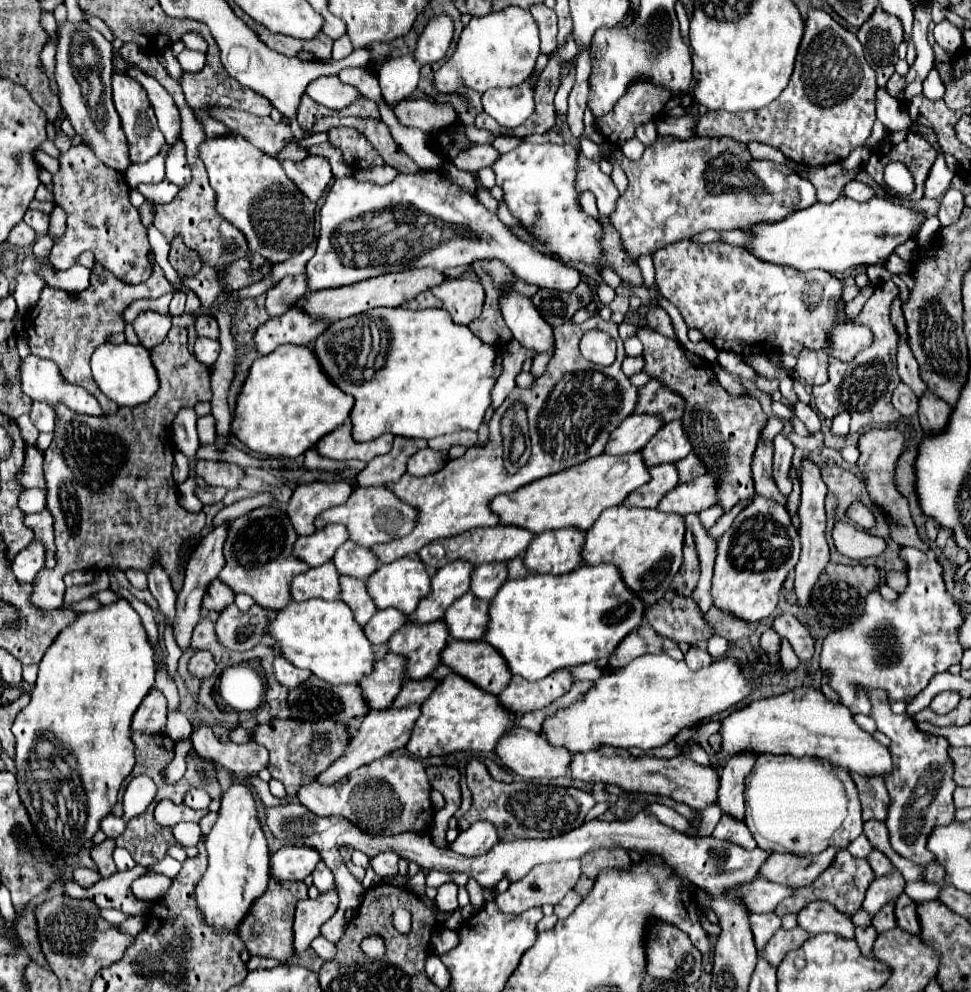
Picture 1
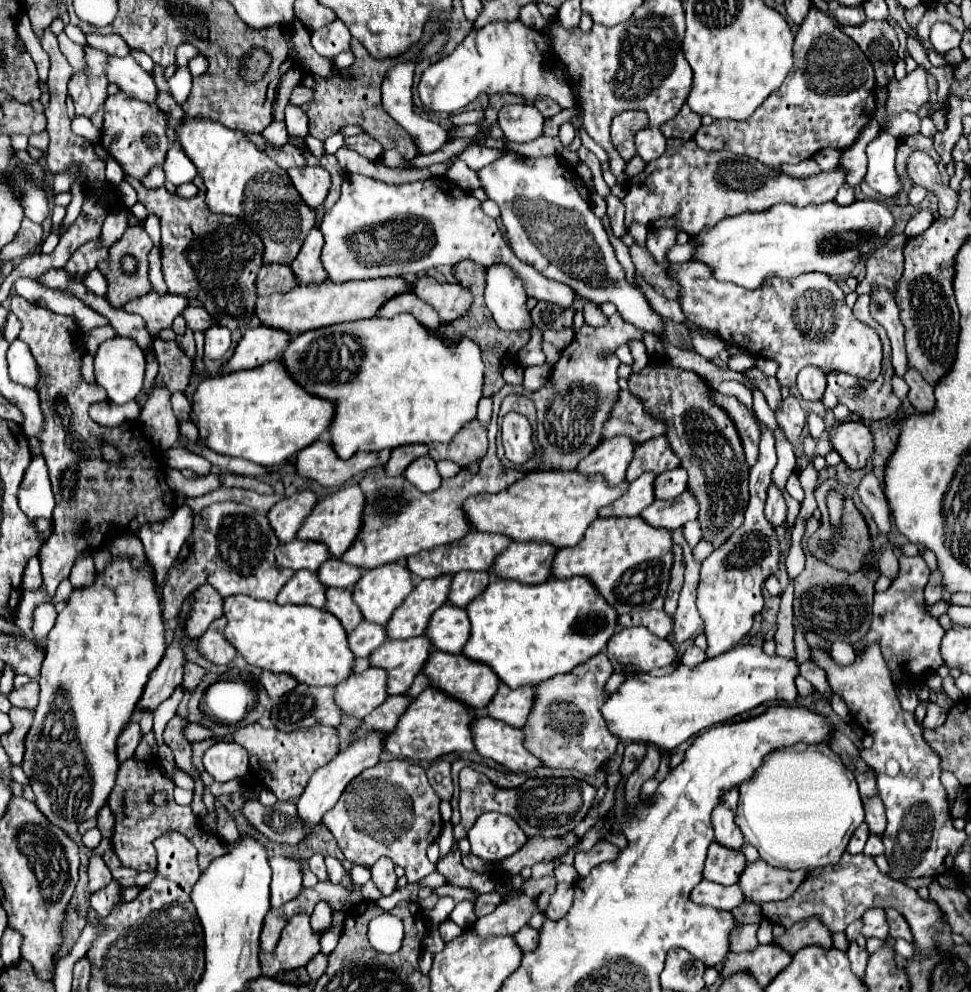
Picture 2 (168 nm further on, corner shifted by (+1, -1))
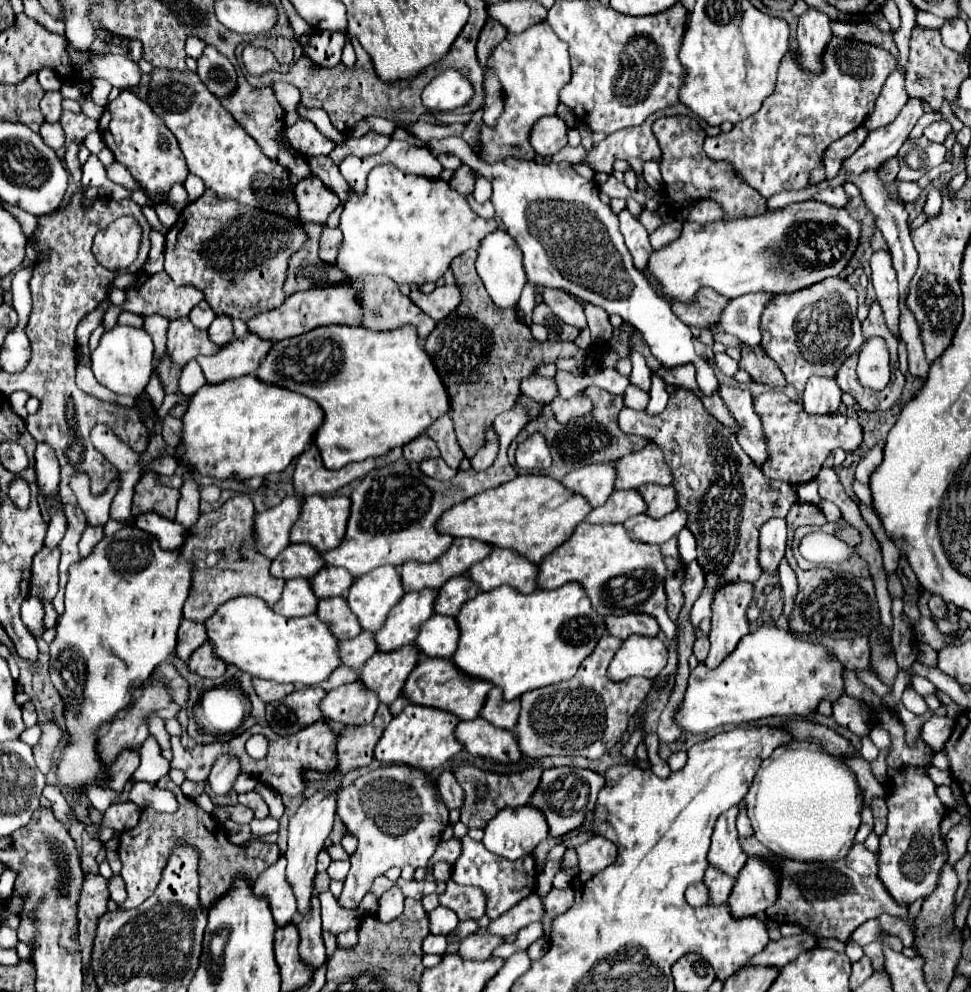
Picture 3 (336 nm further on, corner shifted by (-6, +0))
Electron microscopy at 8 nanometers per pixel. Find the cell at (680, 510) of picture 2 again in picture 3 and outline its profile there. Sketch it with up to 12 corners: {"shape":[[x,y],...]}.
{"shape":[[685,512],[625,520],[631,540],[661,546],[685,528]]}

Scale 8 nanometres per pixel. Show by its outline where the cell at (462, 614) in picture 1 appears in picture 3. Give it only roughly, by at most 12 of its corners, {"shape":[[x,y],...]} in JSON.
{"shape":[[433,614],[413,646],[429,658],[457,648],[457,622]]}

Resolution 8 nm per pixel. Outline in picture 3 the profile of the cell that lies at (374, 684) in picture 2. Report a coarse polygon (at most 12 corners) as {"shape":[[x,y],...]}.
{"shape":[[359,682],[333,688],[321,700],[325,720],[369,724],[373,692]]}

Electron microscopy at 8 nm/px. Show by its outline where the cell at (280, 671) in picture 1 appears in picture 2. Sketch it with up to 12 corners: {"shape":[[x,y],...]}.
{"shape":[[262,671],[260,681],[272,699],[292,691],[298,681],[288,673]]}

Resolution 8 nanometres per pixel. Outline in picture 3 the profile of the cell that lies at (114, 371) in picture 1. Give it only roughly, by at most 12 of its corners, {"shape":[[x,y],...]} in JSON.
{"shape":[[115,326],[91,352],[97,382],[137,398],[153,372],[151,336]]}

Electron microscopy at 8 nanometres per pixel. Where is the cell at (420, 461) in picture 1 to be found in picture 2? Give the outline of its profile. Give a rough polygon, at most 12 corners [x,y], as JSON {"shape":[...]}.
{"shape":[[428,455],[412,461],[404,477],[420,491],[442,483],[436,461]]}

